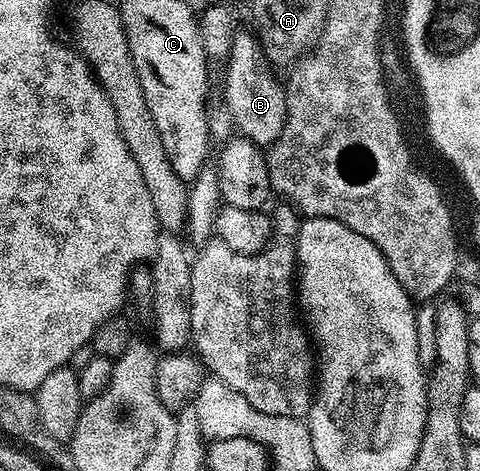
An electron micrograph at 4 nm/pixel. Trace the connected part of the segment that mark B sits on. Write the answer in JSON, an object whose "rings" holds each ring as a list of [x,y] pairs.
{"rings":[[[239,31],[234,37],[226,67],[226,108],[239,128],[241,135],[257,144],[259,148],[269,149],[271,144],[282,139],[286,125],[286,90],[283,81],[278,81],[270,71],[272,65],[253,31]]]}

